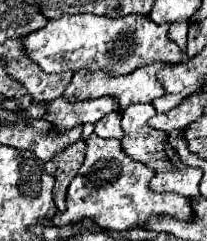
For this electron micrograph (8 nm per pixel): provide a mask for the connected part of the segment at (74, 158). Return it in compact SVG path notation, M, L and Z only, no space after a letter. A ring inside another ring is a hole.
M78 140L70 148L58 152L58 156L54 156L50 162L46 162L46 172L50 172L56 178L56 184L54 184L54 204L56 204L58 210L66 208L66 202L64 202L66 188L68 188L72 176L82 166L84 148L86 148L84 140Z

